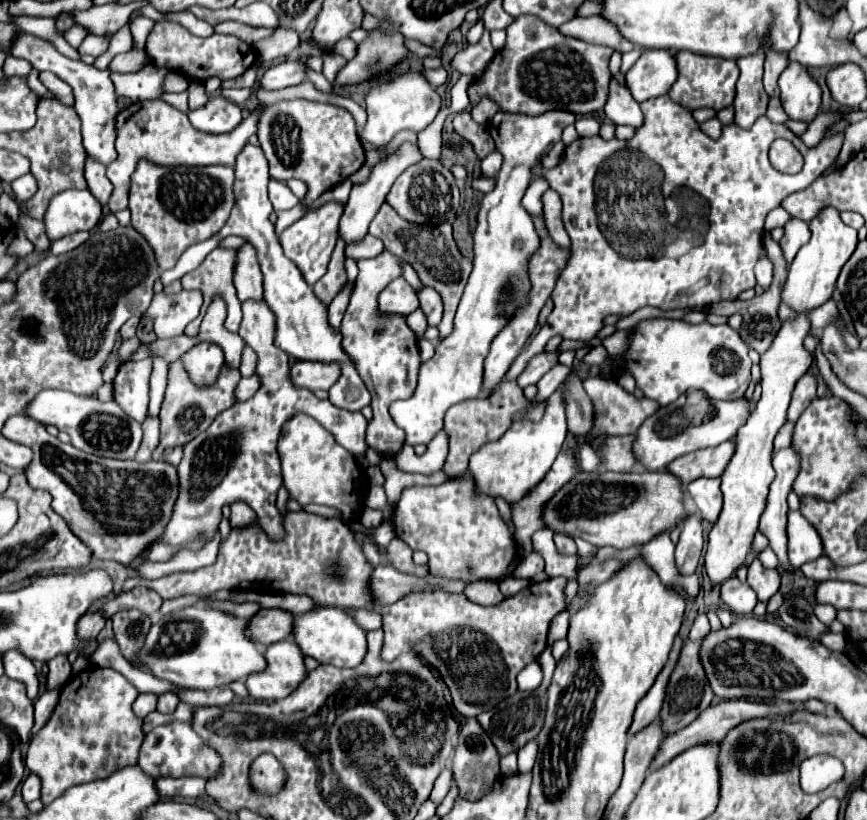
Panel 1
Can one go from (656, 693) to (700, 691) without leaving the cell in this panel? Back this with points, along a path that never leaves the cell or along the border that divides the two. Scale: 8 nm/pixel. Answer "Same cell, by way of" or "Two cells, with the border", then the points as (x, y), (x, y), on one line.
Two cells, with the border (659, 720), (665, 690), (670, 675), (679, 659), (680, 649), (683, 647), (683, 639)

